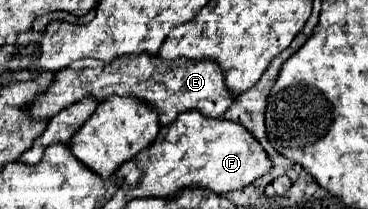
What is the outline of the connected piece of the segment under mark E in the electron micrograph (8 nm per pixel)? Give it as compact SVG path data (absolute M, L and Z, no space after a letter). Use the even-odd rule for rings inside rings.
M126 54L114 58L110 64L94 58L82 58L72 62L66 70L56 72L52 86L38 96L34 104L30 104L30 114L34 118L52 118L62 108L82 100L84 96L96 96L96 100L104 100L112 94L116 96L136 96L154 108L158 108L160 122L170 124L178 118L178 114L186 110L198 110L208 118L220 118L234 102L232 90L226 88L224 70L220 70L218 62L210 58L202 60L164 60L158 54Z

